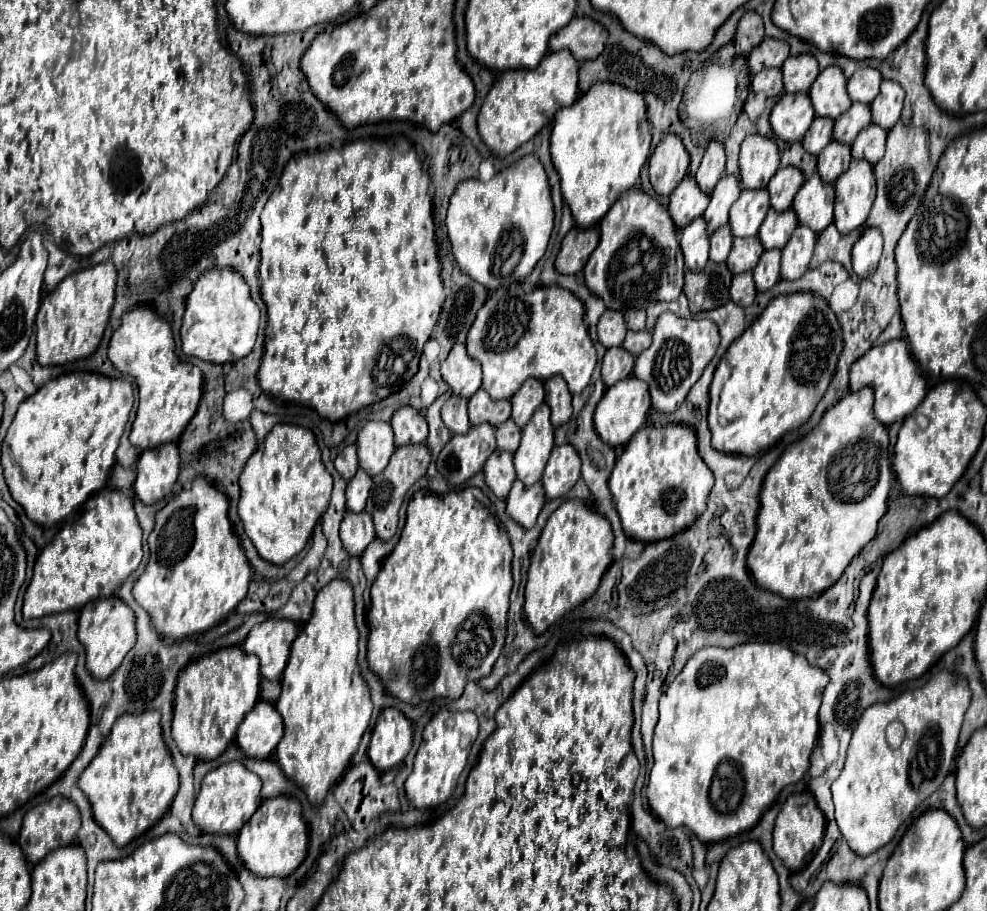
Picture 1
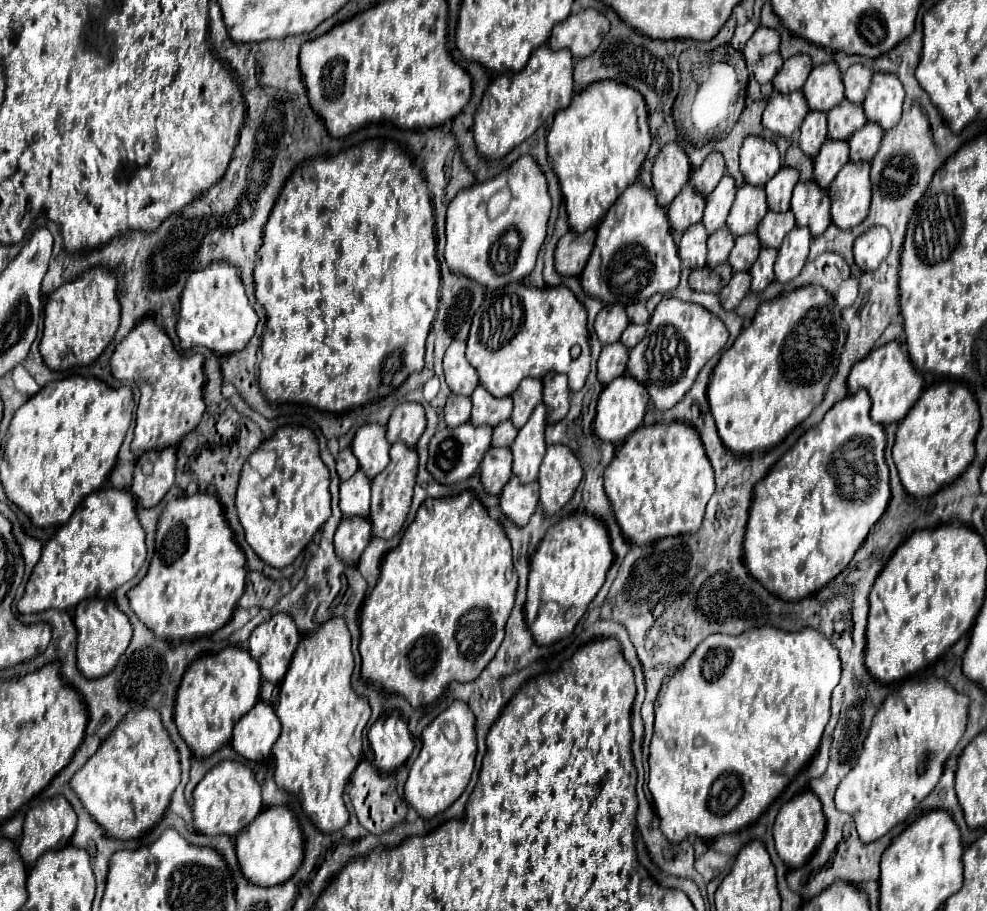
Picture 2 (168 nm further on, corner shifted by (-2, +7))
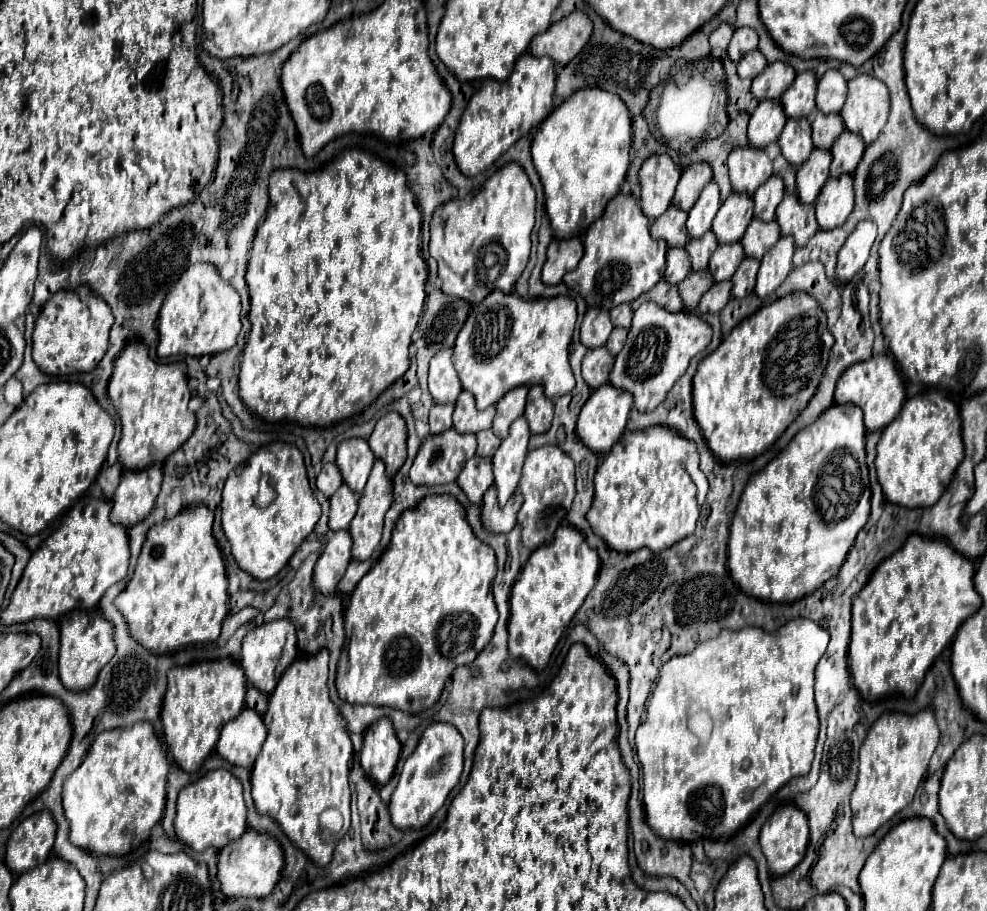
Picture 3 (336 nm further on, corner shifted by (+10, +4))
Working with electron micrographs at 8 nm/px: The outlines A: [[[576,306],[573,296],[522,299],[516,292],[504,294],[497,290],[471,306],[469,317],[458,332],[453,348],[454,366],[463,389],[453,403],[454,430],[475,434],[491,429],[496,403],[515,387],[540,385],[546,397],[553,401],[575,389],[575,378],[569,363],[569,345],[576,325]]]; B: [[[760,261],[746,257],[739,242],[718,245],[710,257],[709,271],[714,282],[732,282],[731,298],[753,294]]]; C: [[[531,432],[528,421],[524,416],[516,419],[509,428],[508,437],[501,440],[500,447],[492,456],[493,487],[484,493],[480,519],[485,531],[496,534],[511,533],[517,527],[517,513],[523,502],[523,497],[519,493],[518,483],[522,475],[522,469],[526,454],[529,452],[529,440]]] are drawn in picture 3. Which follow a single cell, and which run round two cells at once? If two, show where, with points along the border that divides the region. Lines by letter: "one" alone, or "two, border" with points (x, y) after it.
A: two, border (463, 390), (473, 397), (474, 405), (478, 409), (494, 406)
B: two, border (745, 256), (737, 265), (731, 280)
C: two, border (494, 485), (497, 499), (501, 503), (506, 502), (517, 488)

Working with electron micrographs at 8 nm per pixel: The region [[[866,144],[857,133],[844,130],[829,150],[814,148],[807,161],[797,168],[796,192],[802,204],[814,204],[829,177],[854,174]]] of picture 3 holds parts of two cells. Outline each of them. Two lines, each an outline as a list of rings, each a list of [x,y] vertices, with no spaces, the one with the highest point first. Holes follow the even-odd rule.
[[[844,130],[829,149],[829,153],[832,154],[832,163],[829,167],[830,177],[837,178],[842,174],[854,174],[866,146],[857,133]]]
[[[814,148],[807,161],[797,168],[796,192],[802,204],[814,204],[822,186],[830,177],[832,154],[829,150]]]

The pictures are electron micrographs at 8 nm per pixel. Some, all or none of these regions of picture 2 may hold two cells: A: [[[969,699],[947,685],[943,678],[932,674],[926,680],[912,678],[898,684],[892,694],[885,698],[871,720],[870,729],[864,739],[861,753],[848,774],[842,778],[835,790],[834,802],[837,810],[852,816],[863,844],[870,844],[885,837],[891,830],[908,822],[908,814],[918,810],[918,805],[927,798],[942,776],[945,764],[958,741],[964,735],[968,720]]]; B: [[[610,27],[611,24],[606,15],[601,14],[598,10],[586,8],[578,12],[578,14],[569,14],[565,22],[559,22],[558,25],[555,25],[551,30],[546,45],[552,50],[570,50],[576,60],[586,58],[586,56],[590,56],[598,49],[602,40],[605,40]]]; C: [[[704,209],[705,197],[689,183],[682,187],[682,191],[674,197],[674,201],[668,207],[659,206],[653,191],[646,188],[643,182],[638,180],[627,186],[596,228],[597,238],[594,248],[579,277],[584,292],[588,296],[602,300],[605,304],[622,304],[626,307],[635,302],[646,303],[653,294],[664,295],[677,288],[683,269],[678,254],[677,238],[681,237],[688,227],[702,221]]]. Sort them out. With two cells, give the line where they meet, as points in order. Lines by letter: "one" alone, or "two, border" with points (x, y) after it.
A: one
B: one
C: two, border (667, 207), (666, 213), (669, 225), (676, 238)

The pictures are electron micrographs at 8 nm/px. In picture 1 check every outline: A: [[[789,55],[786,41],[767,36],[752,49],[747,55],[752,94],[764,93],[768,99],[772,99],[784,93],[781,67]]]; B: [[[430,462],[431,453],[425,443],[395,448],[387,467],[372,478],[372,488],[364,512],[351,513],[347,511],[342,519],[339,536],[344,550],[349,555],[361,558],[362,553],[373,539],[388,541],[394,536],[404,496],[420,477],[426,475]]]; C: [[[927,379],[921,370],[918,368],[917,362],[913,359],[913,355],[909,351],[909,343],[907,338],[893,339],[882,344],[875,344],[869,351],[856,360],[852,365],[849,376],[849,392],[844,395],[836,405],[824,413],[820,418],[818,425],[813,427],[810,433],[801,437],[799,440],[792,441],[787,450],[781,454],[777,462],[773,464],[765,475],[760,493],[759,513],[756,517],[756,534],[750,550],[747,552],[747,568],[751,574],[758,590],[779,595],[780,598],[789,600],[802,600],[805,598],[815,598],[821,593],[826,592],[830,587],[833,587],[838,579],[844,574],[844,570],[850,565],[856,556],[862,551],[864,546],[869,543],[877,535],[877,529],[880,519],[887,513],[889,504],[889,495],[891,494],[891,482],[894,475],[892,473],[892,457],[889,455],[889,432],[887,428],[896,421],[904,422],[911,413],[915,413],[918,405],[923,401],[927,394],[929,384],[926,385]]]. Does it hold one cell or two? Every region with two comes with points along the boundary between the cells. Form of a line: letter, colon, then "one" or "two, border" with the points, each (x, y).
A: two, border (780, 68), (776, 66), (764, 67), (751, 76)
B: two, border (364, 510), (371, 518), (376, 537)
C: two, border (849, 391), (869, 386), (873, 391), (872, 412), (886, 428)

